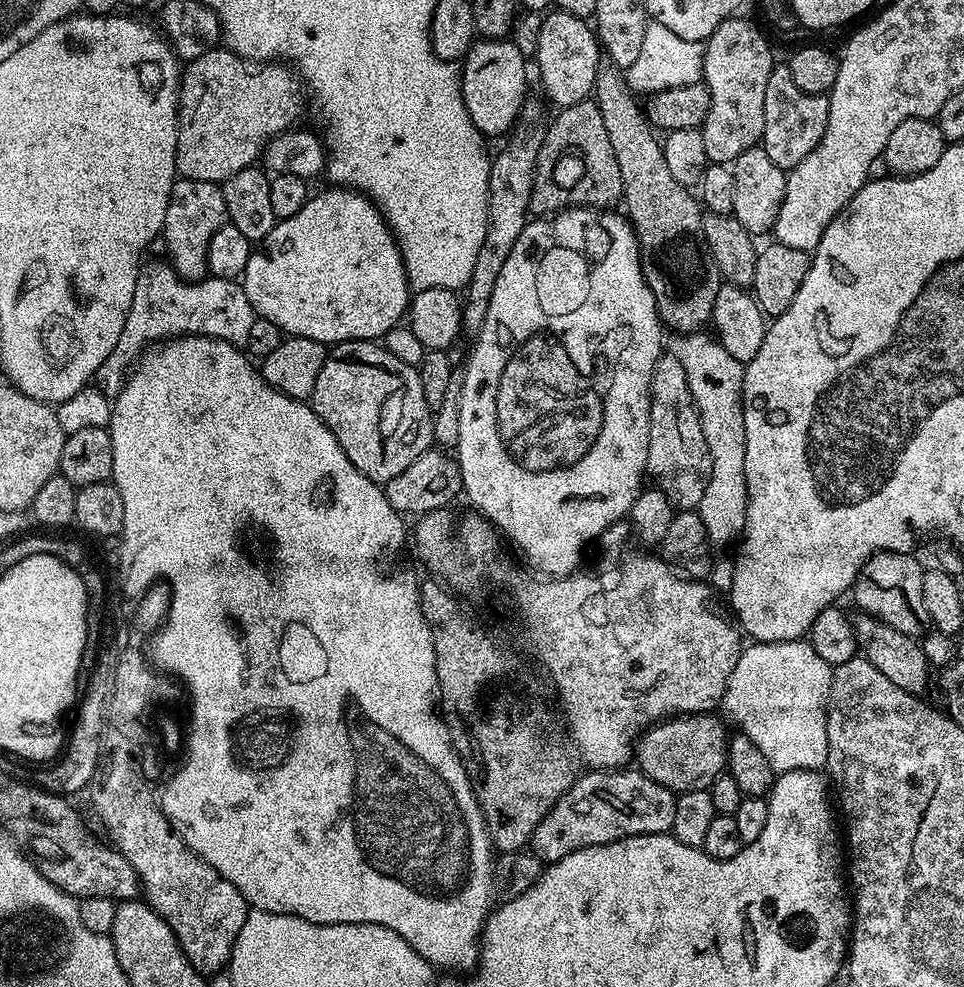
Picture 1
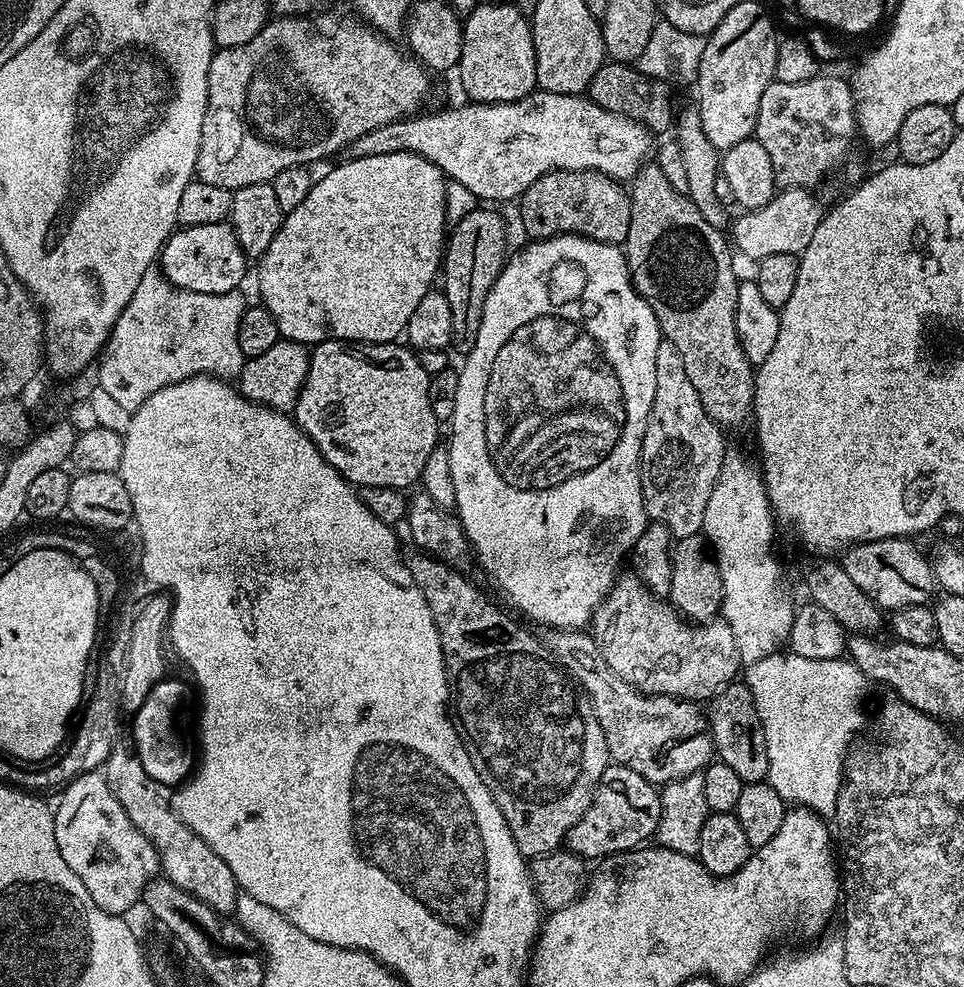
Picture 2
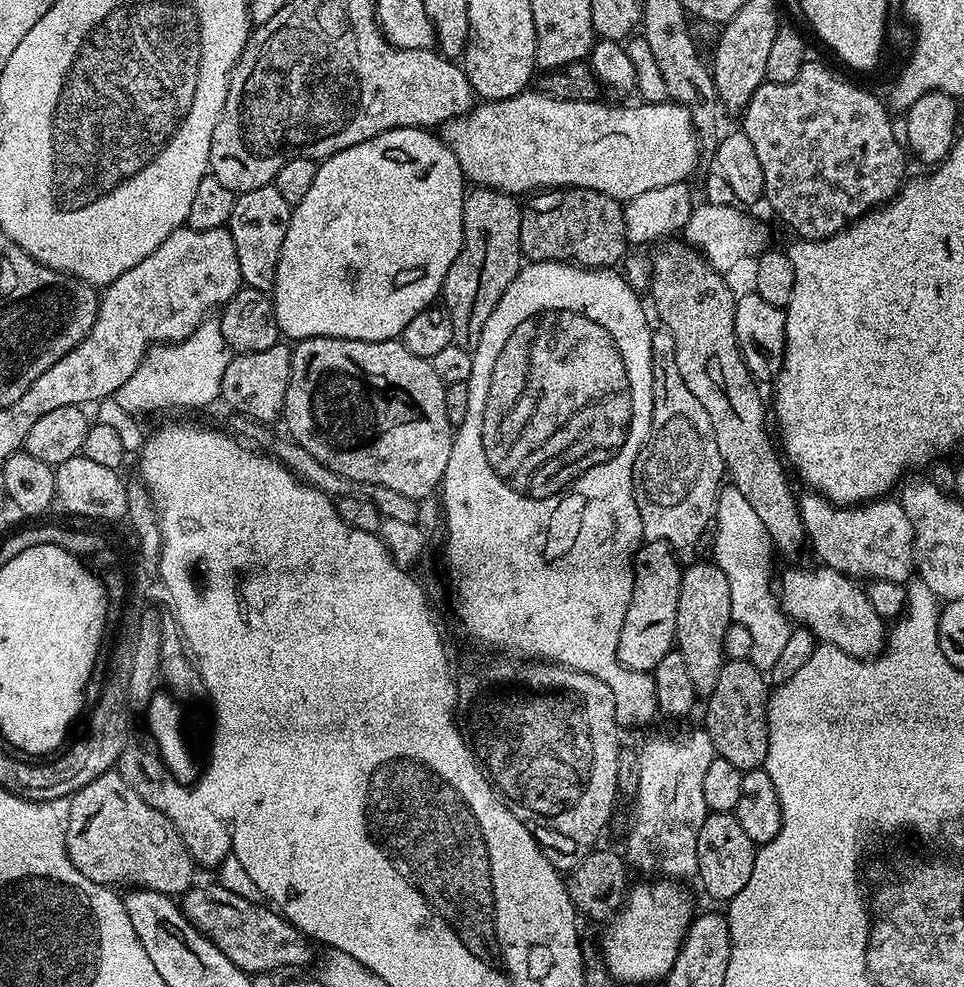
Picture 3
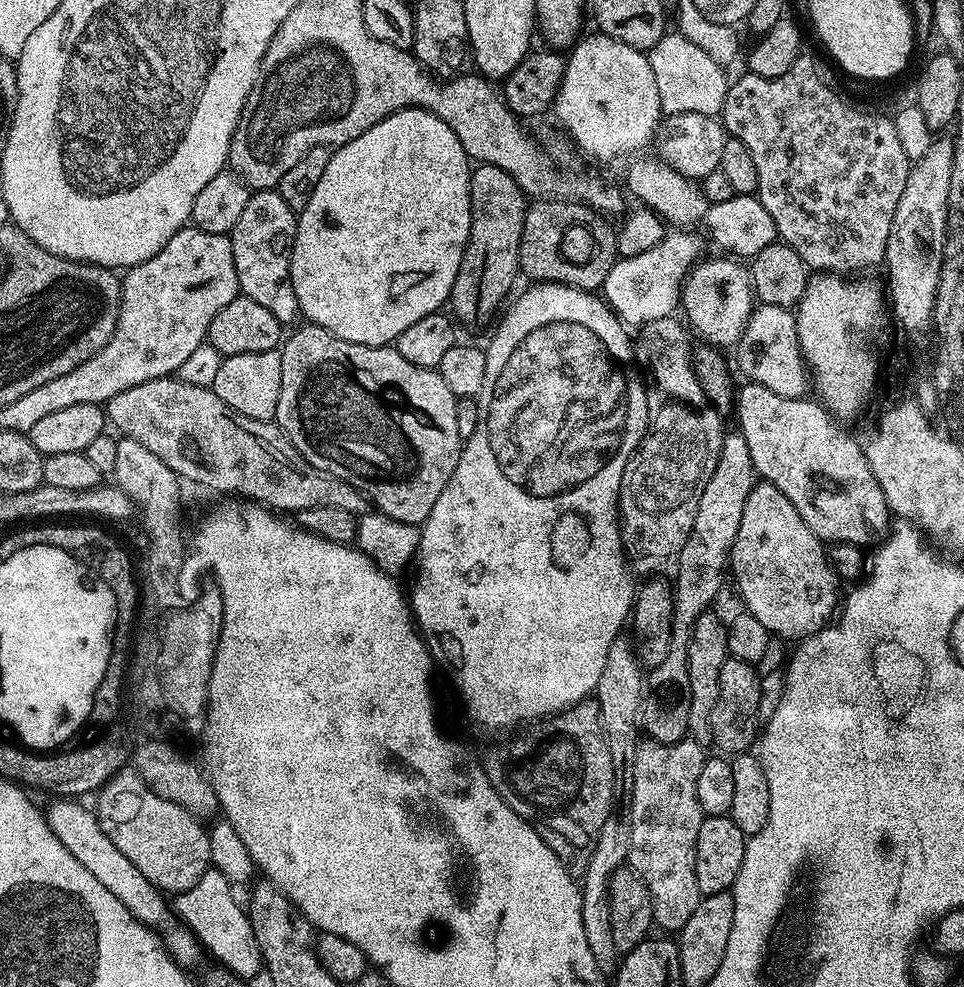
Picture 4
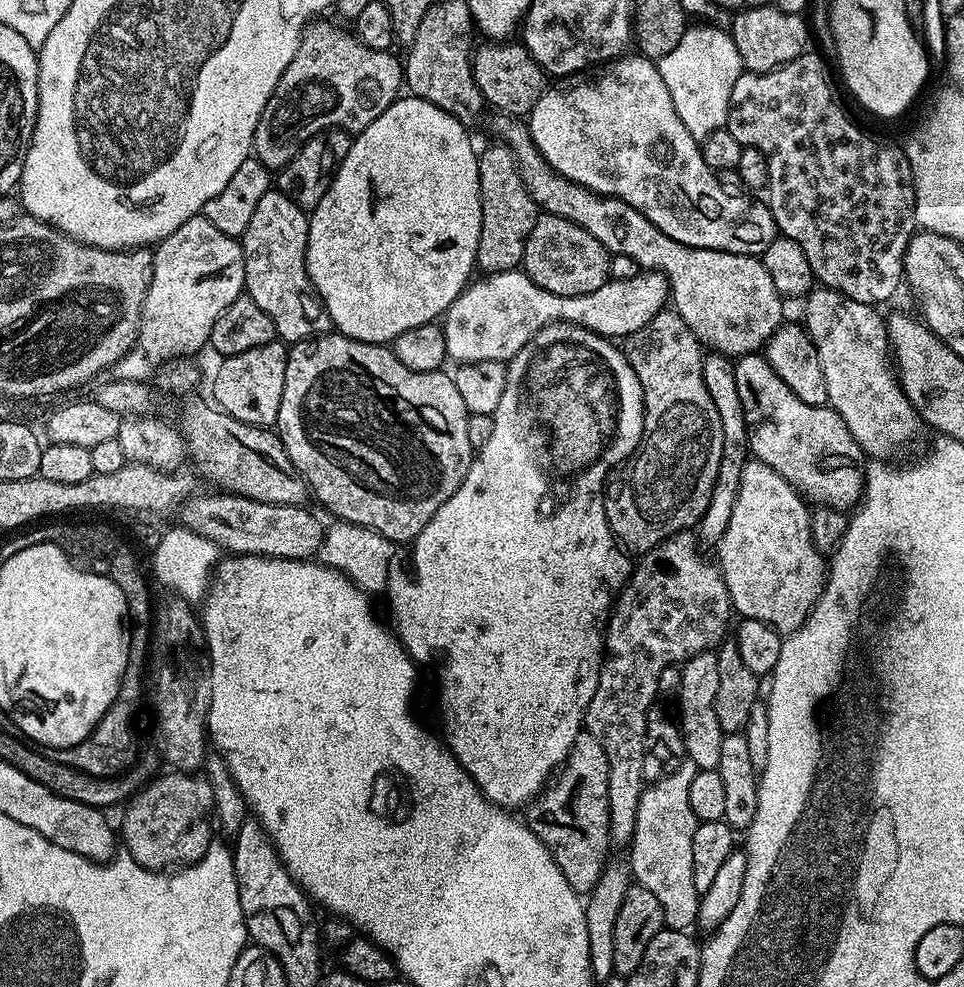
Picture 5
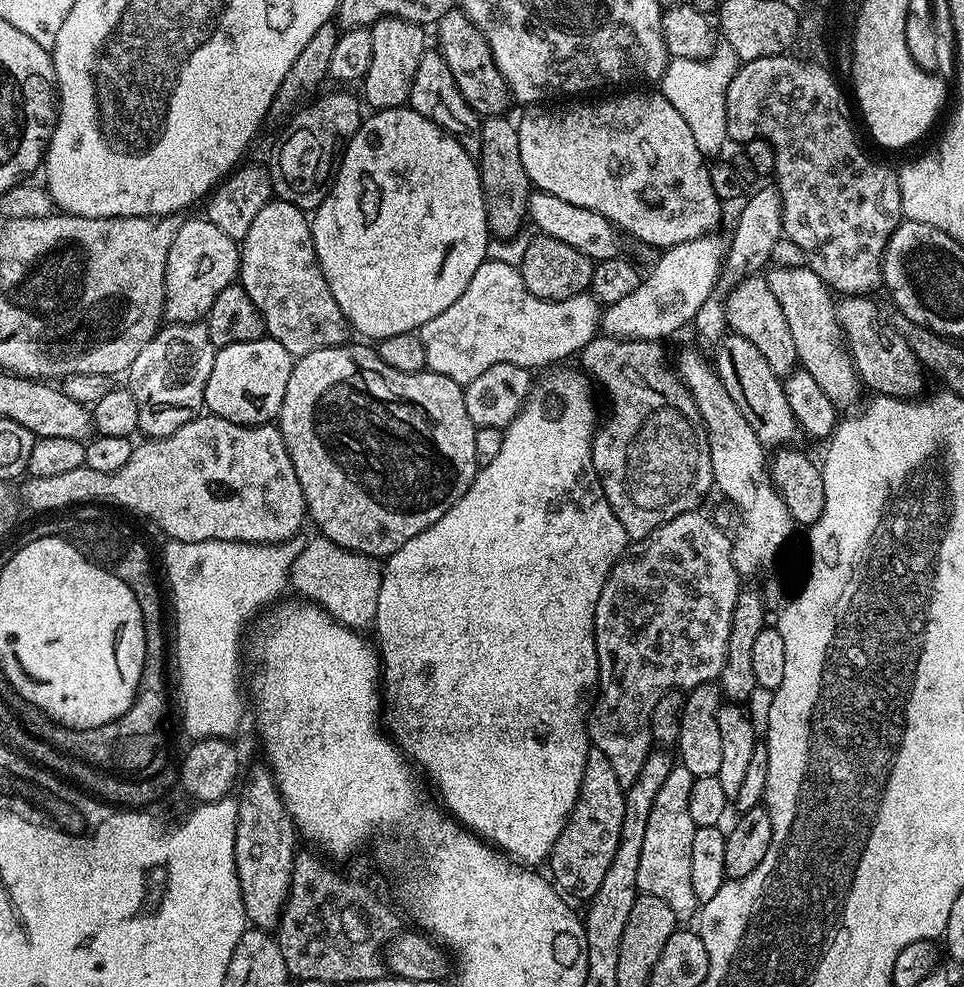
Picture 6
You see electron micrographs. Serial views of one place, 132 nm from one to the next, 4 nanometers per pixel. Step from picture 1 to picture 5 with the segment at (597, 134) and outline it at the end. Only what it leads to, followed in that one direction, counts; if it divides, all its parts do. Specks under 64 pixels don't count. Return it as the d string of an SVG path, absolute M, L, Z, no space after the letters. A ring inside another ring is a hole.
M540 214L526 238L522 271L542 286L542 290L550 290L550 294L581 296L590 294L590 290L598 290L598 286L610 279L609 259L610 253L604 249L602 242L598 242L594 234L586 234L582 226L566 218Z

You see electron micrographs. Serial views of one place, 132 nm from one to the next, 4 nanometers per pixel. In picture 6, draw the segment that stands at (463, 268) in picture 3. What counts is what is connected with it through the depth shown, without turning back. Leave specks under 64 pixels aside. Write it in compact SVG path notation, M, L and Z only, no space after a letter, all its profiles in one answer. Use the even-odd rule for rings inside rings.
M507 115L489 116L480 126L480 155L478 167L480 169L480 181L484 191L484 205L488 215L488 231L493 237L509 237L513 233L519 233L526 224L528 215L528 194L530 181L526 174L526 166L522 166L522 153L518 150L518 130L513 121L508 121Z

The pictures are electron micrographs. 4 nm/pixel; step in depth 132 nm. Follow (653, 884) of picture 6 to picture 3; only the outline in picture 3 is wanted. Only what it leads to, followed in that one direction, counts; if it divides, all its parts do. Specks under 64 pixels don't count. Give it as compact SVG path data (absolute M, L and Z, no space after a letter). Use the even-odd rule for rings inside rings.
M706 730L684 732L681 736L656 736L640 748L640 760L636 770L636 817L632 820L632 829L628 832L628 852L626 860L633 869L640 872L652 872L653 877L684 882L687 876L696 876L698 866L698 830L706 822L709 810L706 798L702 794L702 782L706 779L706 770L717 756L714 742Z

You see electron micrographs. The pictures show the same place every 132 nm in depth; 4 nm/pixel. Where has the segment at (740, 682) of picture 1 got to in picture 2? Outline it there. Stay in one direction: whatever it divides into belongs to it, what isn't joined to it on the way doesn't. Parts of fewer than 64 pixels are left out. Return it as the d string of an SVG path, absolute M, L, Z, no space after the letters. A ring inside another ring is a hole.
M784 650L747 665L746 676L747 672L746 683L766 734L770 758L766 783L789 805L835 813L844 757L857 739L856 732L864 728L868 677L848 658L815 661Z

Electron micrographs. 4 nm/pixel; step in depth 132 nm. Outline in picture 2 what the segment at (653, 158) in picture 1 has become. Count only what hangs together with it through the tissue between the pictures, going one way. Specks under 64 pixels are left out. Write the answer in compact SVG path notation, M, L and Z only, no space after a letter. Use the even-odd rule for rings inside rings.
M655 162L645 163L636 171L630 181L630 195L630 230L624 239L622 251L632 285L654 310L654 318L658 318L660 323L661 337L678 346L678 355L682 357L686 375L690 377L694 390L698 390L698 398L706 414L710 414L712 421L719 424L721 429L740 428L744 423L749 423L752 415L756 378L754 365L748 361L746 354L742 354L742 342L738 342L738 330L734 326L740 280L732 265L733 253L729 241L721 229L710 226L710 222L702 218L698 206L690 202L687 194L670 186L666 174L662 174L659 164Z

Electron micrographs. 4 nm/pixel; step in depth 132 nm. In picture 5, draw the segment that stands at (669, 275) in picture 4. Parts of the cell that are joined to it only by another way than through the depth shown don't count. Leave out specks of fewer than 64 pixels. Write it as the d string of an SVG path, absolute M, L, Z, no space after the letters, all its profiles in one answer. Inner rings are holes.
M522 270L510 272L493 272L485 275L484 280L473 279L468 287L461 292L460 297L448 307L442 317L444 329L445 348L448 351L448 360L457 365L473 364L483 360L511 360L538 330L542 330L547 324L579 324L586 330L603 336L605 338L627 338L646 322L650 322L669 303L670 293L668 291L668 278L661 272L651 270L640 270L634 278L625 280L608 279L605 284L598 286L598 290L590 290L590 294L581 296L559 296L550 294L550 290L542 290L542 286L528 277Z

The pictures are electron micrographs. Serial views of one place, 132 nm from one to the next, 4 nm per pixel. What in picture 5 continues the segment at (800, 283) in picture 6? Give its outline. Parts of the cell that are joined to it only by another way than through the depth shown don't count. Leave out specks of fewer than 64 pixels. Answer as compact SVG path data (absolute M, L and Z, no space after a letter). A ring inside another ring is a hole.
M813 287L804 302L802 327L822 364L828 404L846 422L846 430L850 430L861 453L892 458L903 444L915 438L922 421L900 388L890 363L885 321L876 317L873 305L854 302L832 288Z

